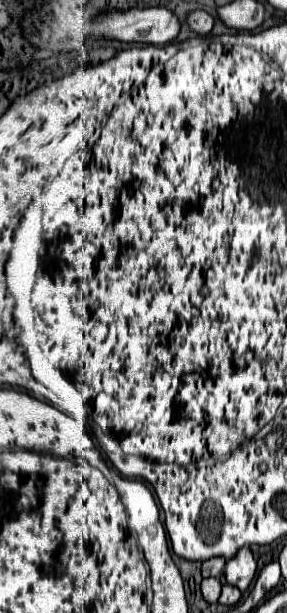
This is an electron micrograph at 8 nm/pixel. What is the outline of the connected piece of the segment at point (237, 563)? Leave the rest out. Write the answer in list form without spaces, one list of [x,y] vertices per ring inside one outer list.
[[[240,548],[236,552],[236,556],[230,558],[224,566],[226,584],[232,584],[242,592],[250,586],[254,574],[256,574],[256,560],[254,560],[250,548]]]

